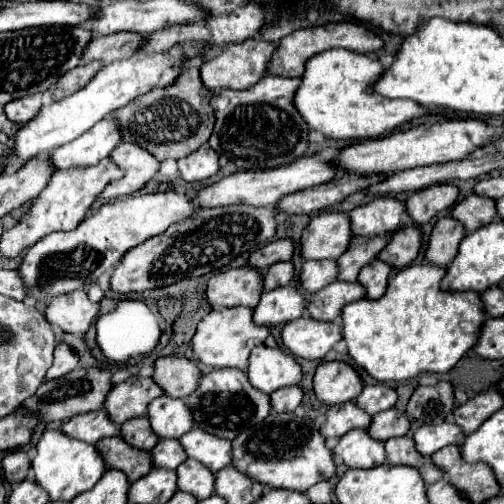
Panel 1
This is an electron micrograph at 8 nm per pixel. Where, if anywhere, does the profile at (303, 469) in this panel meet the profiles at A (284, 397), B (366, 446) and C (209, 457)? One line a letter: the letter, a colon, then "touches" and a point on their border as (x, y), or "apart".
A: touches (282, 412)
B: touches (334, 456)
C: touches (231, 452)

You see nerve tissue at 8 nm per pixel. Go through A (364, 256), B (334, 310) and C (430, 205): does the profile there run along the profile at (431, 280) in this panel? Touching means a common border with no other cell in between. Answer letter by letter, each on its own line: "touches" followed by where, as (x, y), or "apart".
A: apart
B: touches (349, 303)
C: apart

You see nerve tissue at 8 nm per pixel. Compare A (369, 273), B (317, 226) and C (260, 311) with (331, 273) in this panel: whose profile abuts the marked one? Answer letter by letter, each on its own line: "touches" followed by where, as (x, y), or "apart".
A: apart
B: touches (320, 259)
C: touches (301, 288)

